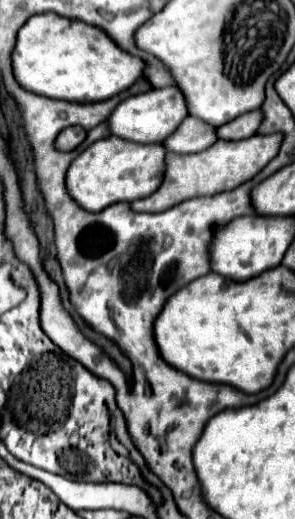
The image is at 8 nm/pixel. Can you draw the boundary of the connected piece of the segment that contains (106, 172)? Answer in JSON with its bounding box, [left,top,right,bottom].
[67,136,165,212]

